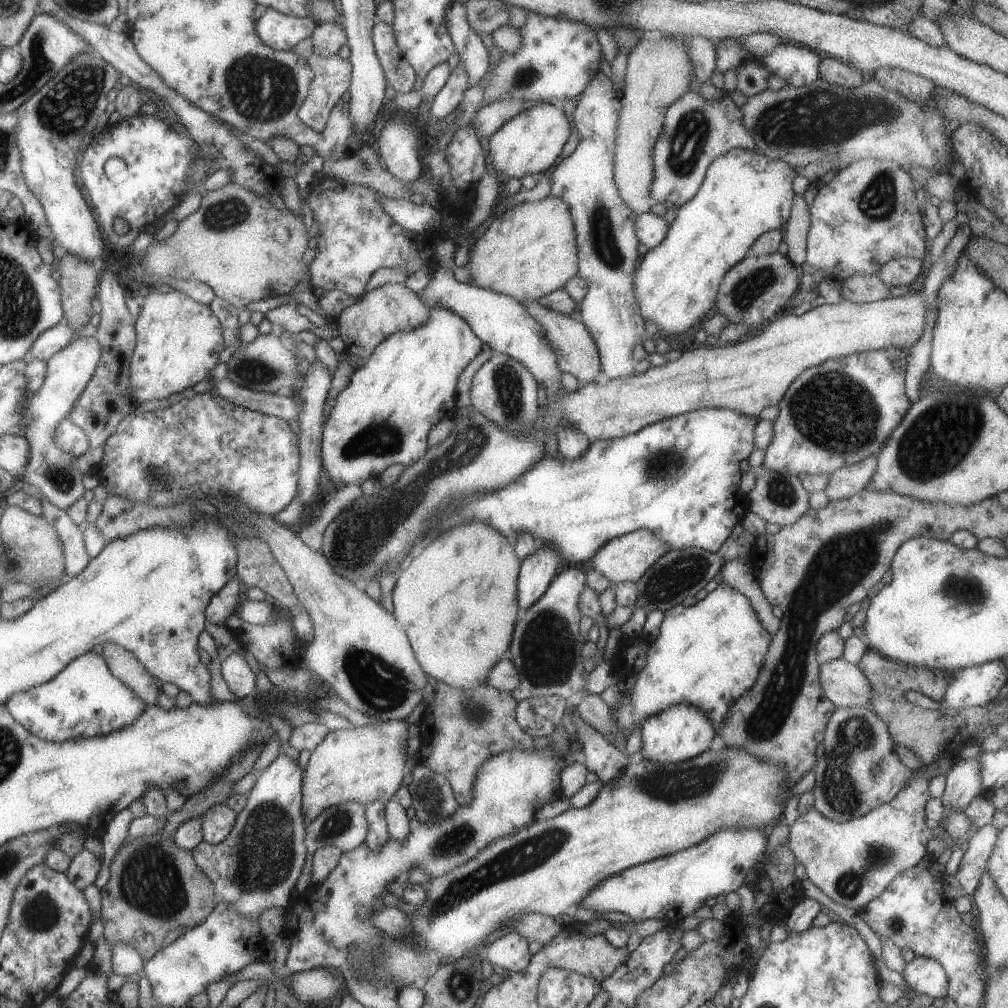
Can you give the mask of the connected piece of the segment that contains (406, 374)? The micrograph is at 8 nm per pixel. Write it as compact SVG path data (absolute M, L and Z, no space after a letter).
M436 306L436 308L430 308L428 318L430 318L430 320L426 320L422 326L418 326L418 328L414 328L414 330L398 330L398 332L390 334L384 342L378 344L374 353L365 360L364 366L354 369L354 374L352 374L352 378L350 378L350 384L337 396L336 406L334 406L334 409L330 412L330 418L326 420L322 432L321 464L324 466L324 470L328 472L328 476L330 476L332 482L336 482L336 484L340 482L340 484L345 485L356 484L361 486L363 482L369 478L379 478L386 468L392 464L401 464L404 467L411 466L420 456L426 454L426 450L429 446L428 438L430 430L446 417L446 413L450 409L454 408L454 406L457 407L456 387L459 377L468 364L482 352L484 344L482 340L474 334L468 322L458 316L456 312L448 310L448 308L438 308L438 306Z

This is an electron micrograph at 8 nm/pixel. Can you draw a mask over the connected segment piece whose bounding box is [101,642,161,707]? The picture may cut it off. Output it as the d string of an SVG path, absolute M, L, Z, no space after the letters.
M112 642L102 644L104 658L108 669L120 678L126 686L132 688L136 695L149 707L156 706L161 685L146 672L134 654L124 650L122 646Z

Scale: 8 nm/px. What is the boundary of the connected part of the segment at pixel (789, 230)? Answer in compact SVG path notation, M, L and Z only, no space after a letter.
M797 194L791 216L785 224L785 240L789 247L787 258L800 269L807 256L807 237L810 229L810 212L803 196Z

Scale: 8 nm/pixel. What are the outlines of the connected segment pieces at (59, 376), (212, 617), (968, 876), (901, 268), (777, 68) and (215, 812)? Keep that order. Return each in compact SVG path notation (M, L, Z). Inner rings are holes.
M78 337L72 340L70 346L62 348L47 361L46 380L42 388L28 397L25 415L31 420L25 427L23 437L28 442L28 461L26 466L17 476L17 487L25 486L36 489L41 497L50 500L50 504L60 510L67 510L74 502L84 497L85 488L83 478L85 473L78 468L76 457L70 452L64 452L56 440L56 428L62 420L70 416L74 410L76 400L79 400L82 392L94 377L96 368L100 363L100 344L95 337Z
M236 574L236 577L232 578L224 588L220 588L206 608L205 616L208 622L224 627L226 618L230 614L237 613L238 602L240 602L240 583L241 579Z
M987 825L974 833L968 842L966 854L955 877L970 897L978 889L982 874L987 871L987 863L999 832L1000 829L995 826Z
M909 257L890 260L878 270L877 276L888 287L911 286L924 271L922 264L922 261Z
M785 42L757 62L770 68L772 75L780 76L789 86L804 87L819 80L821 60L822 56L814 50Z
M226 803L208 808L202 816L203 841L208 844L221 844L234 828L237 814Z

